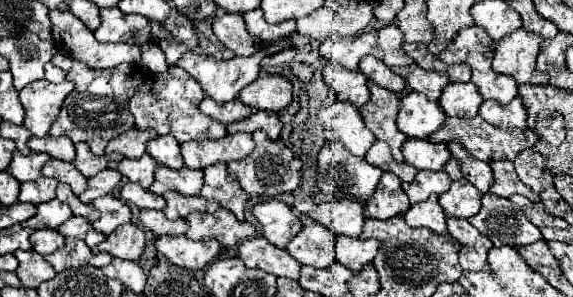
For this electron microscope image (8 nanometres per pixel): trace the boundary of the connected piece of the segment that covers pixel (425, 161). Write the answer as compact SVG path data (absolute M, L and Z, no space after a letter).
M407 139L403 143L403 157L415 169L439 171L449 161L449 151L445 143L431 143L427 139Z

